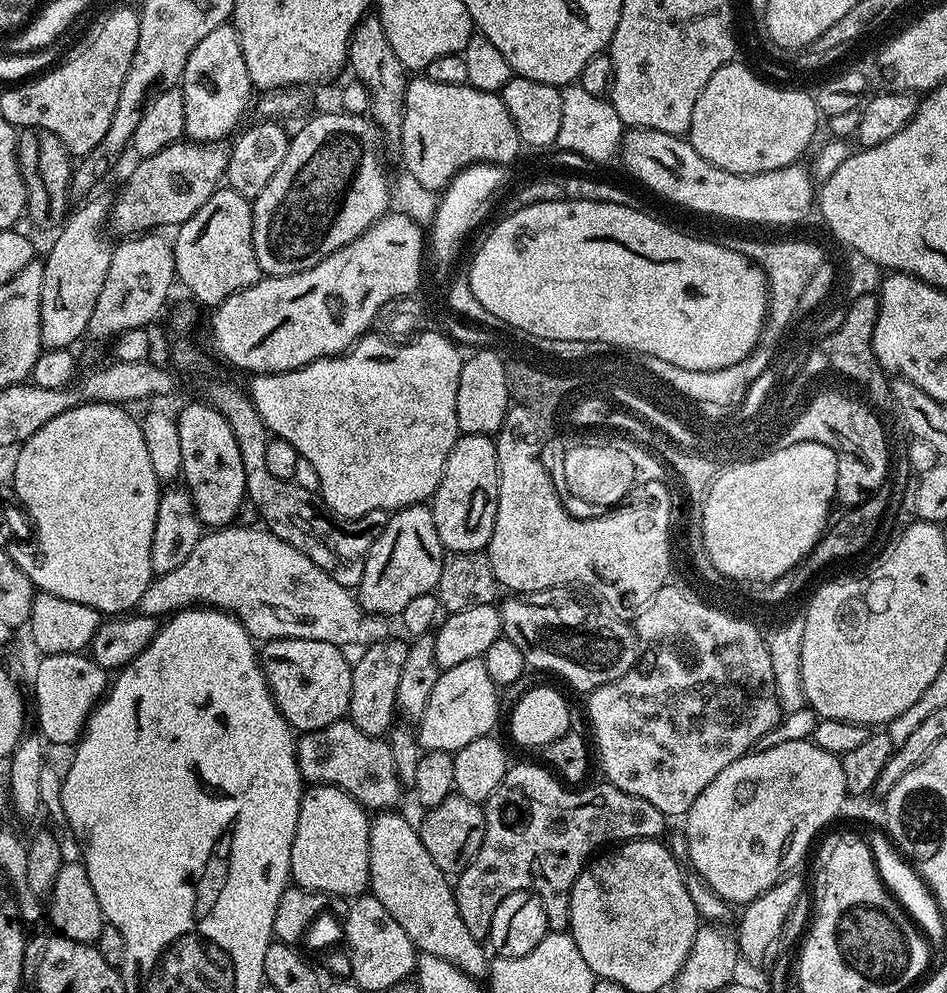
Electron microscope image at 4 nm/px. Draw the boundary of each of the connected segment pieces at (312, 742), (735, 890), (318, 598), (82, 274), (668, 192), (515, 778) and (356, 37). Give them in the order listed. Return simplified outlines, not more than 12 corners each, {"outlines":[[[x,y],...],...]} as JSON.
{"outlines":[[[347,718],[296,742],[301,780],[333,784],[365,810],[402,785],[391,743]],[[811,739],[730,762],[687,863],[733,906],[799,869],[849,795]],[[263,527],[201,535],[141,616],[230,612],[260,642],[389,639],[389,622]],[[89,195],[43,257],[40,342],[87,333],[110,270],[109,197]],[[628,128],[622,157],[688,210],[784,226],[813,211],[797,162],[736,175],[691,141]],[[513,763],[454,880],[481,942],[532,892],[568,932],[572,887],[605,846],[665,835],[646,798],[573,790]],[[379,15],[352,31],[347,67],[370,94],[370,119],[399,138],[409,73]]]}

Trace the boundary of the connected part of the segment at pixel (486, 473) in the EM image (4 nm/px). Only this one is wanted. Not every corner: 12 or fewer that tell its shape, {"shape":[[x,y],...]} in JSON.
{"shape":[[457,436],[430,501],[448,552],[483,552],[499,485],[495,439]]}

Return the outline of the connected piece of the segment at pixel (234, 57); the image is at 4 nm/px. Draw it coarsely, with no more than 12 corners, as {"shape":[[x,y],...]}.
{"shape":[[231,23],[190,50],[189,141],[227,141],[254,89]]}

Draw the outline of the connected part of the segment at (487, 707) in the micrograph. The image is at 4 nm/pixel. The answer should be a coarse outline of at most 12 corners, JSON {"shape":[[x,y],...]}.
{"shape":[[483,659],[443,669],[418,721],[424,752],[489,735],[500,704]]}

